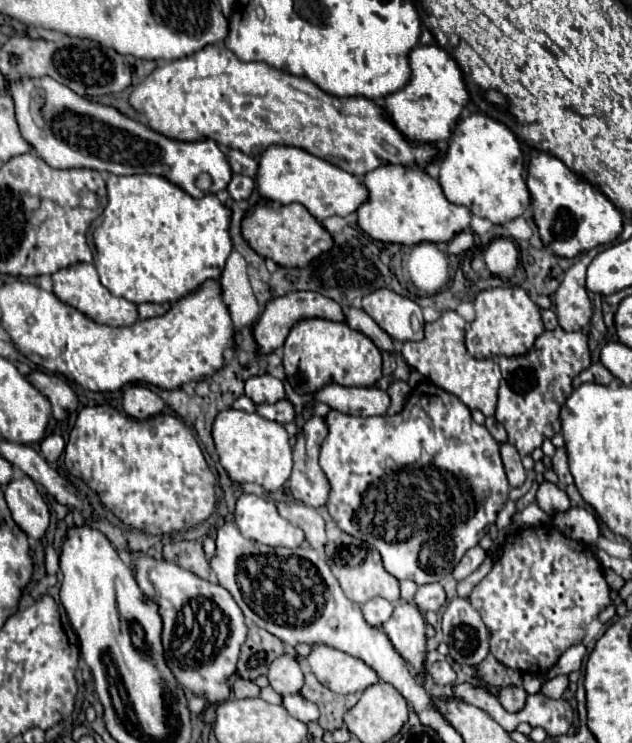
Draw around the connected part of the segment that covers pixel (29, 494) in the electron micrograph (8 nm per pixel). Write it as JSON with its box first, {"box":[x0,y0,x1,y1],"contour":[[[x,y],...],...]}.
{"box":[4,475,50,539],"contour":[[[22,475],[6,485],[4,495],[12,511],[12,519],[18,523],[18,527],[34,539],[44,537],[50,523],[50,511],[38,493],[36,483],[28,475]]]}

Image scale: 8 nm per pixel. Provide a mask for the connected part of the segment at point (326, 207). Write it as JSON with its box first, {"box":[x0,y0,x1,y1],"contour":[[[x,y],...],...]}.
{"box":[256,145,366,221],"contour":[[[270,145],[260,153],[256,187],[260,197],[266,201],[280,205],[302,203],[318,221],[324,221],[332,215],[346,217],[366,201],[366,189],[362,187],[360,177],[354,177],[340,167],[306,153],[304,149],[286,145]]]}

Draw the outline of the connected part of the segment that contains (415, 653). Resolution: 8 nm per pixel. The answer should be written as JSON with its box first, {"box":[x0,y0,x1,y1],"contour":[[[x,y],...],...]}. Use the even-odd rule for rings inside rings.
{"box":[382,603,426,671],"contour":[[[400,603],[394,607],[392,617],[382,625],[398,653],[412,665],[414,671],[422,671],[426,657],[426,621],[414,603]]]}

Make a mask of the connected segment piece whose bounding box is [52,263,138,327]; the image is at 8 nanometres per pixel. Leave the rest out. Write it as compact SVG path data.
M74 263L70 267L64 267L64 269L58 269L56 273L52 273L52 283L54 283L54 295L78 309L80 313L84 313L88 319L96 321L96 323L102 323L102 325L110 325L110 327L122 327L122 325L134 325L138 321L138 311L136 311L136 305L122 299L122 297L114 297L98 279L98 273L96 273L96 267L92 263Z

